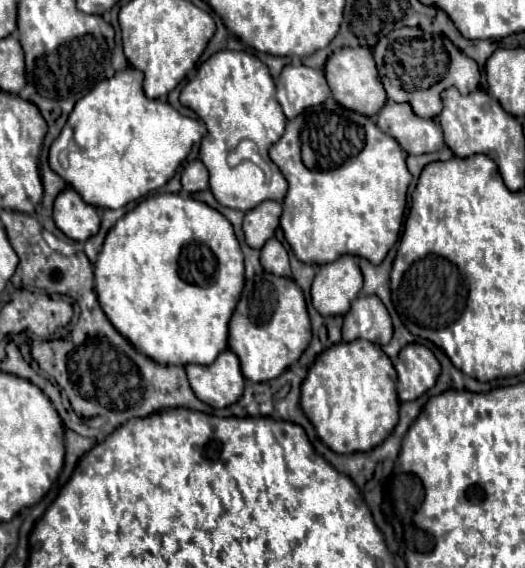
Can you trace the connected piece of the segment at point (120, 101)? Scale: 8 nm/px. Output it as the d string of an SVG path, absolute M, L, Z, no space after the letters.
M125 68L113 78L101 80L87 96L83 96L67 118L61 134L49 148L49 166L57 172L79 196L95 208L123 208L125 204L145 196L151 190L165 186L183 164L195 146L200 150L201 138L207 134L203 122L177 112L169 102L149 100L143 94L143 72Z

